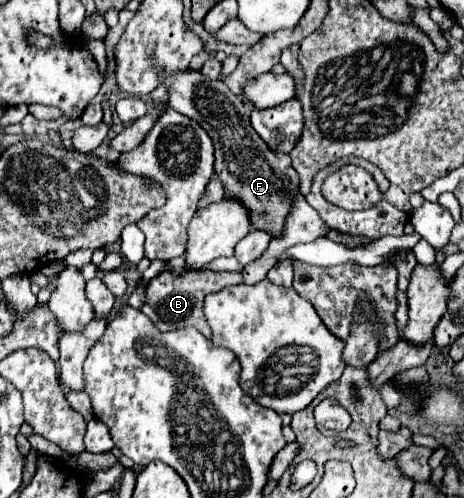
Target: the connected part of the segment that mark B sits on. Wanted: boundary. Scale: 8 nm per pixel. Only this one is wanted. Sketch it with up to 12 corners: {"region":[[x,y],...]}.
{"region":[[162,271],[142,311],[160,331],[212,331],[204,297],[242,283],[238,271]]}

